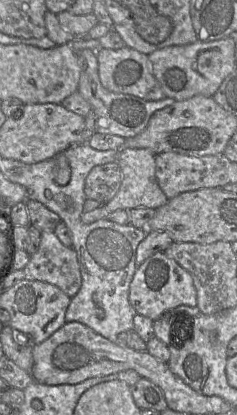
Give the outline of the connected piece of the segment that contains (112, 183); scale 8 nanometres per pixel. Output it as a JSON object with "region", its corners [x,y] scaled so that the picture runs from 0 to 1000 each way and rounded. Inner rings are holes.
{"region":[[[464,390],[388,405],[359,434],[359,470],[451,489],[494,467],[515,436],[515,412],[498,390]]]}

